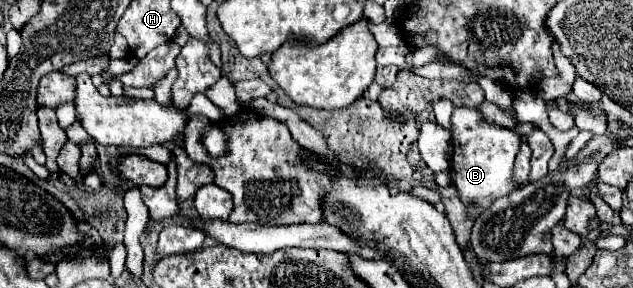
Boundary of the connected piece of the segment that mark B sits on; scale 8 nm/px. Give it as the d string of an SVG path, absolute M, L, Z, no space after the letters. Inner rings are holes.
M455 108L453 112L453 156L451 156L451 180L459 192L459 198L467 206L467 214L475 220L493 200L509 194L513 186L513 162L521 138L507 128L493 126L481 120L481 114L473 108Z

